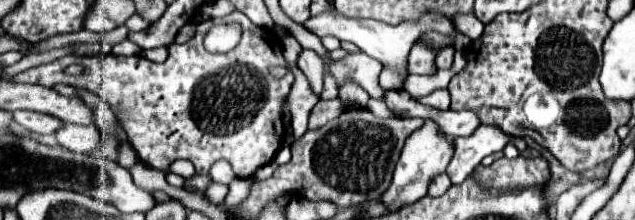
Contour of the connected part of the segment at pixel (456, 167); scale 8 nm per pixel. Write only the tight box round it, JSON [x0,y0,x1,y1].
[446,125,512,185]

